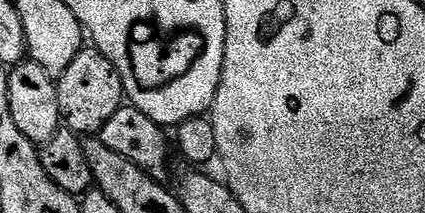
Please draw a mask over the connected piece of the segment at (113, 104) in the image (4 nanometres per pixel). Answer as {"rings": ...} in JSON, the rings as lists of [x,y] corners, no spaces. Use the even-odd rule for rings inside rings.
{"rings":[[[85,47],[57,78],[57,103],[62,124],[72,133],[95,135],[125,104],[121,75],[94,47]]]}

